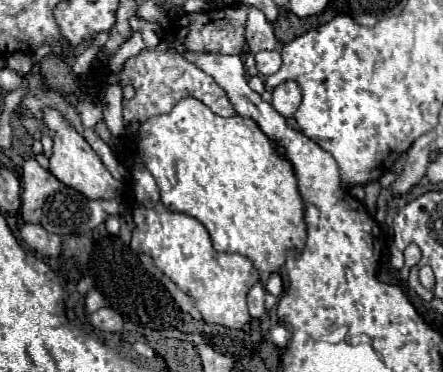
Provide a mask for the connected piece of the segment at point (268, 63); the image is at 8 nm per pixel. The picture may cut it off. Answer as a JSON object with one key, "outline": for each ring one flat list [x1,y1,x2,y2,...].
{"outline":[[272,50,272,52,258,52,256,54,256,64,258,64,260,74,270,76,270,74,274,74,282,66,280,52,276,52,276,50]]}

